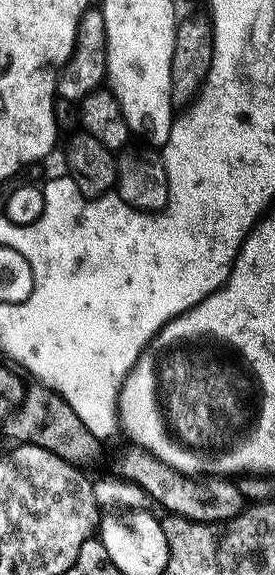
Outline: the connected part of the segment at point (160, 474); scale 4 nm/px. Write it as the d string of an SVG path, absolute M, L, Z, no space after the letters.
M131 445L131 453L127 453L125 465L119 468L116 474L122 479L126 479L143 489L147 489L147 493L153 499L154 504L158 508L160 506L162 507L162 512L171 515L182 515L192 520L193 523L225 523L226 520L239 514L247 503L247 500L241 495L236 482L232 478L222 477L220 475L198 477L195 485L191 485L189 481L185 481L185 475L179 477L179 474L175 475L175 473L171 473L171 470L167 471L165 469L165 463L164 465L159 465L159 461L149 459L149 451L148 453L143 453L143 447L138 445Z

